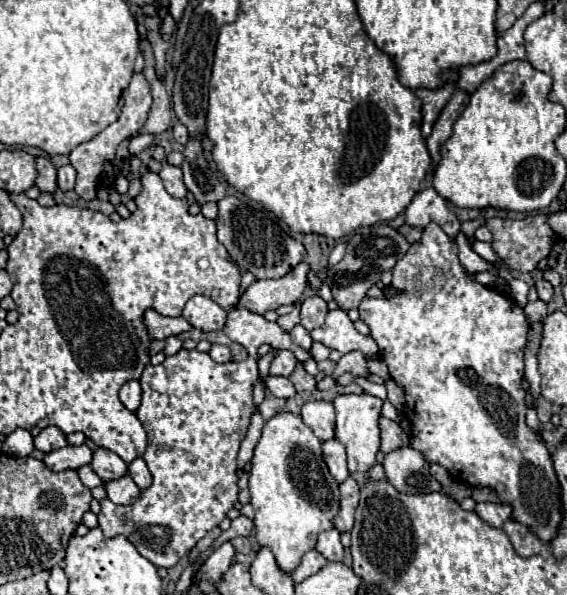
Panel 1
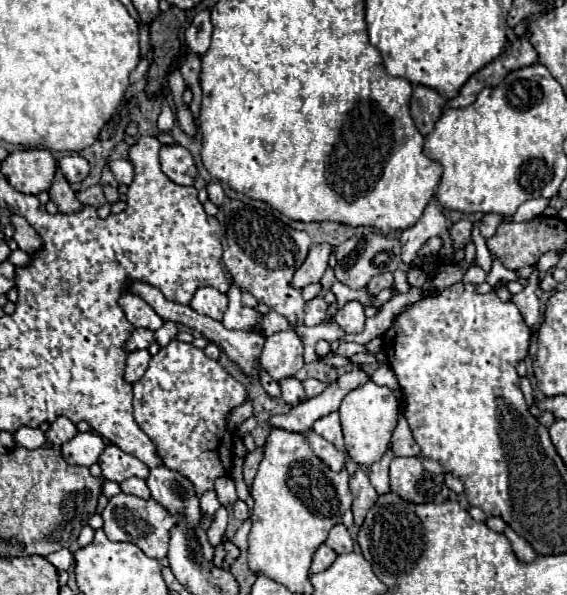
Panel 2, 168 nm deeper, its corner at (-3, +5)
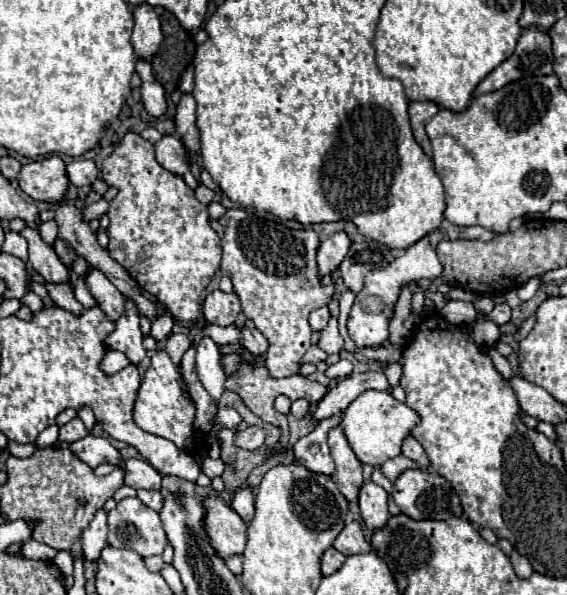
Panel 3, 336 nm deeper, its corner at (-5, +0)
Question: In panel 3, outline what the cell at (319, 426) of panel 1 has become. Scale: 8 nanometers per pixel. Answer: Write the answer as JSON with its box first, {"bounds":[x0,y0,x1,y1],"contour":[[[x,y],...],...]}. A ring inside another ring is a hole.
{"bounds":[328,426,362,504],"contour":[[[334,426],[328,432],[328,446],[336,464],[336,472],[334,472],[334,480],[340,488],[340,492],[348,498],[348,502],[356,504],[358,502],[358,490],[362,486],[362,464],[360,460],[354,456],[352,448],[348,446],[346,434],[342,430],[342,426]]]}

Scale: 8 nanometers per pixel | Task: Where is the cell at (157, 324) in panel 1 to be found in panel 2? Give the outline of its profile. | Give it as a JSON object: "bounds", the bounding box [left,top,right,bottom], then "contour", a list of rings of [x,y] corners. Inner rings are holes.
{"bounds":[120,291,164,331],"contour":[[[124,291],[124,295],[120,295],[120,307],[122,307],[126,319],[134,327],[146,327],[146,329],[156,331],[158,327],[164,325],[164,319],[160,319],[156,315],[156,311],[148,303],[144,303],[138,295]]]}

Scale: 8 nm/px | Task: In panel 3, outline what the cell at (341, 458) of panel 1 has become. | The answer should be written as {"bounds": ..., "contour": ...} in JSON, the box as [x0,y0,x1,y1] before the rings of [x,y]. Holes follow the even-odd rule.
{"bounds":[292,416,340,476],"contour":[[[332,416],[330,420],[324,420],[322,424],[318,424],[310,434],[306,434],[304,438],[300,438],[292,450],[294,450],[294,458],[300,464],[306,464],[306,468],[310,468],[312,472],[322,472],[332,476],[334,474],[334,460],[330,456],[330,448],[326,442],[326,432],[334,426],[340,424],[340,416]]]}

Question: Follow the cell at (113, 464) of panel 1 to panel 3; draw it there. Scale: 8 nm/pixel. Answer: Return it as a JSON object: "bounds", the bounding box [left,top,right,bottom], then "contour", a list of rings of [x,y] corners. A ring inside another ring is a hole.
{"bounds":[122,458,162,490],"contour":[[[128,458],[122,464],[124,470],[124,484],[132,488],[146,488],[146,490],[158,490],[162,476],[146,462],[138,458]]]}

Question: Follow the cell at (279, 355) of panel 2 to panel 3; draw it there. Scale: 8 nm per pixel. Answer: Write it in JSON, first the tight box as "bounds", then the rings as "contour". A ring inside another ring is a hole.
{"bounds":[220,208,334,378],"contour":[[[242,208],[228,210],[220,224],[224,228],[222,238],[222,274],[226,274],[232,284],[234,292],[242,302],[242,312],[250,318],[256,328],[268,338],[270,348],[266,352],[266,368],[274,378],[286,378],[298,374],[300,360],[310,348],[310,324],[308,314],[314,308],[326,306],[334,294],[334,286],[320,286],[318,268],[316,268],[316,248],[318,248],[318,234],[314,230],[292,230],[286,228],[276,216],[268,212],[248,212]]]}

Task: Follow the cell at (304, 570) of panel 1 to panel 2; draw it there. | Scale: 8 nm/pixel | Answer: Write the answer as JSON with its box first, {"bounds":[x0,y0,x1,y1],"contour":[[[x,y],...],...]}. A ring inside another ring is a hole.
{"bounds":[312,545,338,573],"contour":[[[320,545],[312,559],[312,573],[320,573],[320,571],[328,569],[336,561],[336,557],[338,557],[336,551],[332,551],[328,545]]]}

